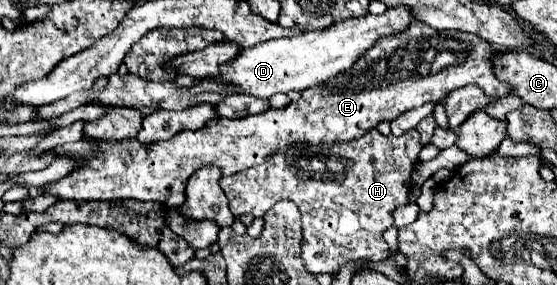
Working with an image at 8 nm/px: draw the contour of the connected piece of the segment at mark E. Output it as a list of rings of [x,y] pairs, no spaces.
[[[415,21],[403,35],[379,41],[353,65],[353,69],[323,85],[305,89],[299,101],[283,109],[269,109],[241,119],[211,119],[201,129],[183,129],[171,139],[149,145],[137,139],[125,139],[105,141],[105,149],[101,149],[101,141],[83,139],[81,151],[71,157],[81,157],[81,161],[87,163],[81,165],[81,169],[73,169],[69,177],[45,185],[41,191],[71,201],[139,199],[177,207],[185,201],[185,181],[205,165],[217,165],[223,175],[235,175],[263,163],[265,157],[273,153],[287,151],[295,143],[321,145],[353,141],[369,129],[375,129],[381,121],[391,121],[423,103],[439,101],[447,91],[465,85],[479,85],[483,93],[493,99],[505,97],[513,89],[493,73],[495,57],[499,55],[499,49],[481,41],[475,33],[433,29],[431,25]]]

